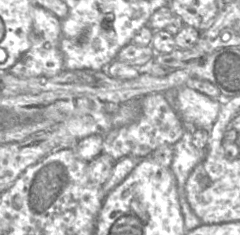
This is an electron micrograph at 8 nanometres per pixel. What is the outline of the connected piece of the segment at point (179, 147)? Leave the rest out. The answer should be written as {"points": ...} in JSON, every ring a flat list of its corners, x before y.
{"points":[[186,126,186,130,173,146,174,155,170,169,177,181,178,198,180,187,185,187,186,181,195,168,206,156,206,148,197,148,193,145,193,129]]}

